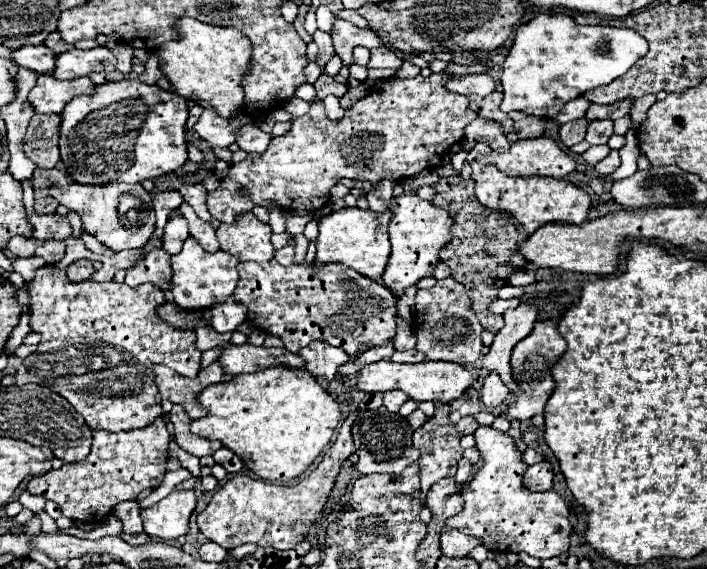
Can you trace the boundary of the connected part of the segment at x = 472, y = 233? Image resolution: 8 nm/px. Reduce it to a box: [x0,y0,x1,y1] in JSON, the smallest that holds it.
[432,176,520,334]

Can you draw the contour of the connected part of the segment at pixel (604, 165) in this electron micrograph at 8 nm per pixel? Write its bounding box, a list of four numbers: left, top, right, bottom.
[594,150,620,176]

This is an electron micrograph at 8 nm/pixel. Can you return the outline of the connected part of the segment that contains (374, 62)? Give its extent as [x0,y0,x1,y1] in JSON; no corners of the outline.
[368,46,402,70]

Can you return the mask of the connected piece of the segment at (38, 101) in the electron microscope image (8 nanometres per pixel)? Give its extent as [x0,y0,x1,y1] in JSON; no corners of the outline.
[28,74,94,114]

